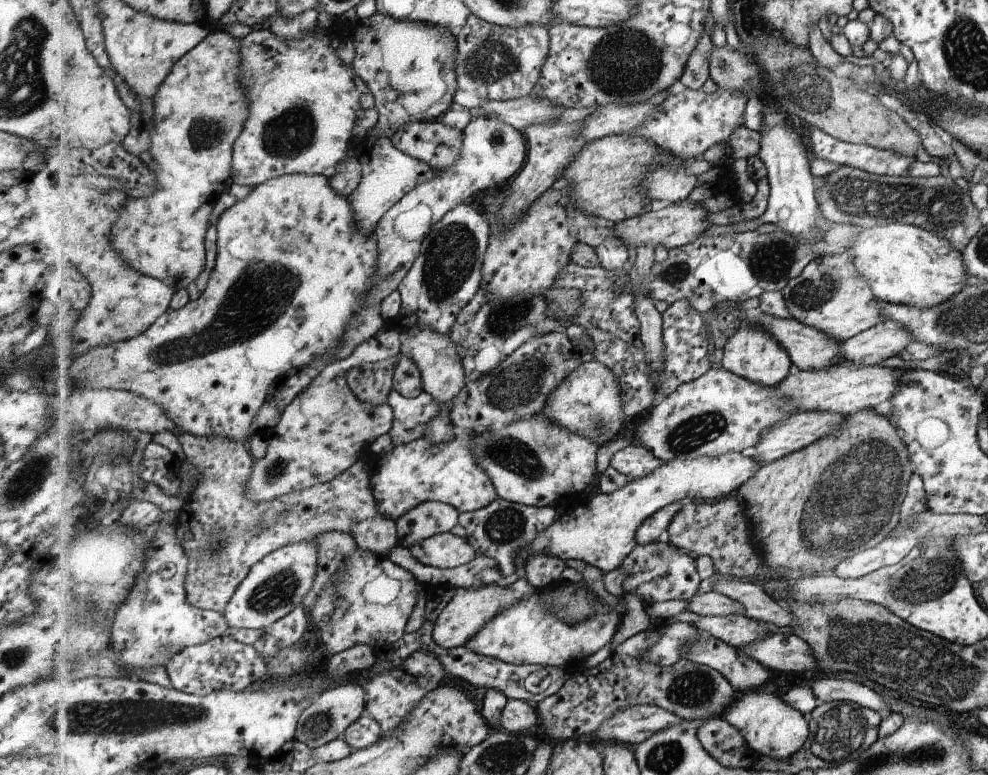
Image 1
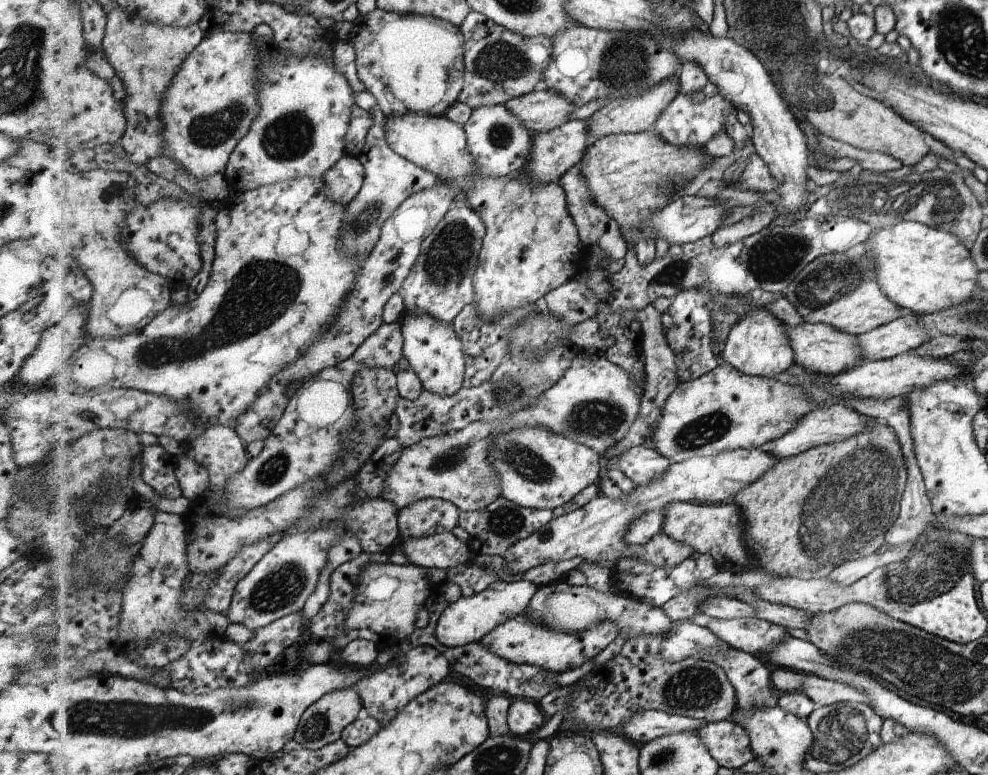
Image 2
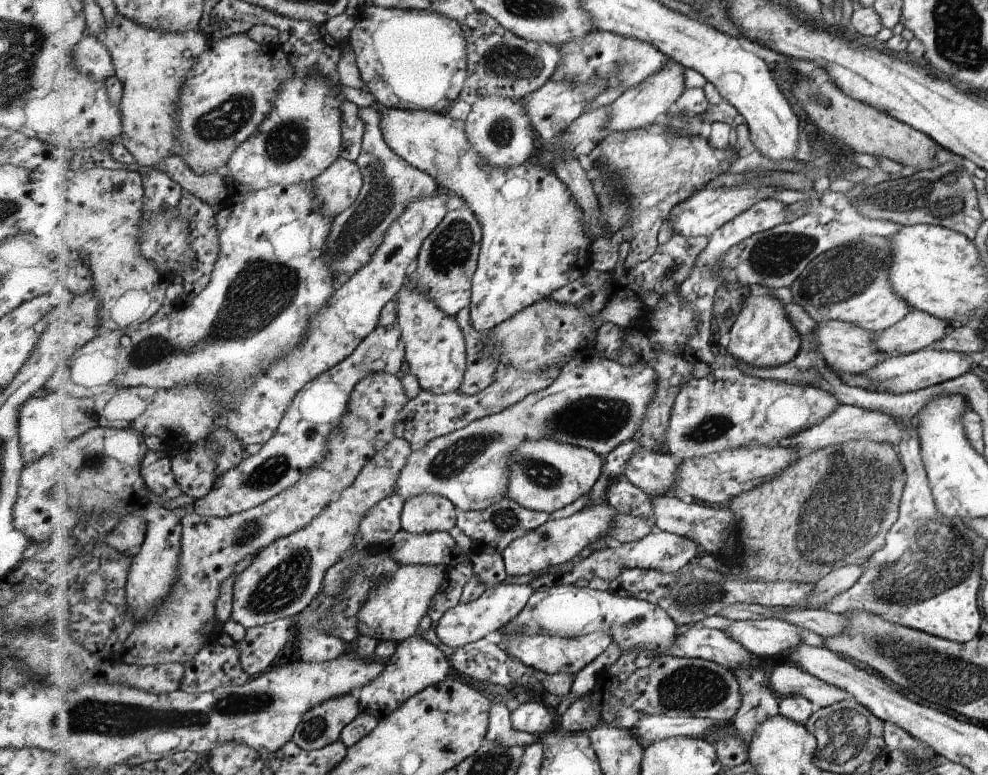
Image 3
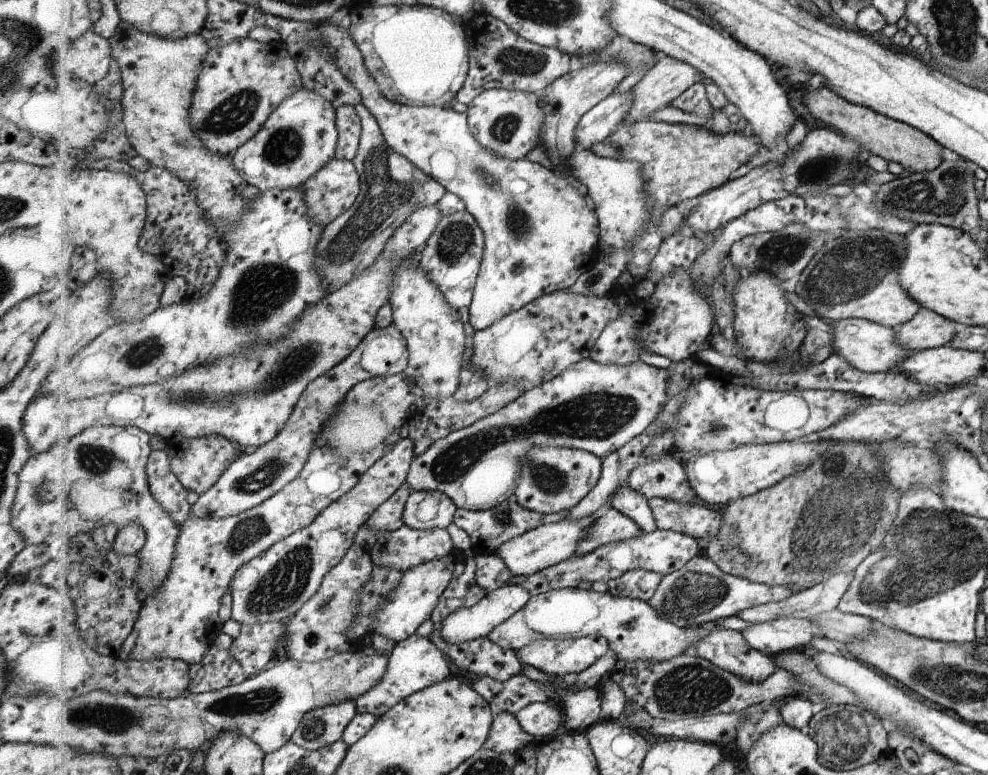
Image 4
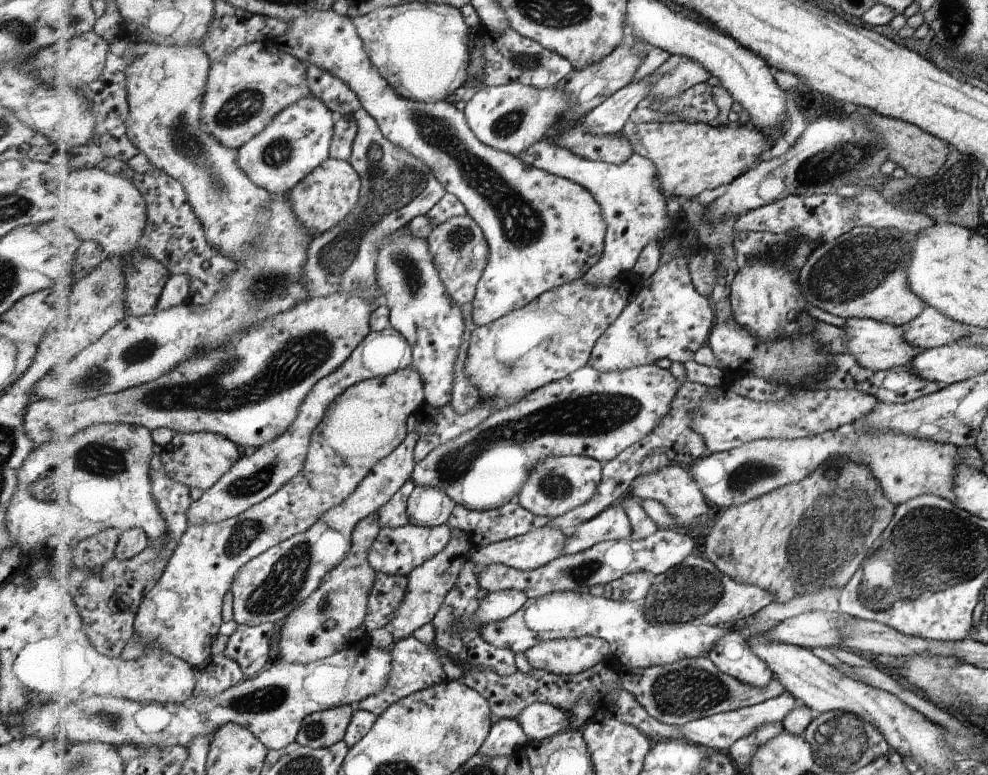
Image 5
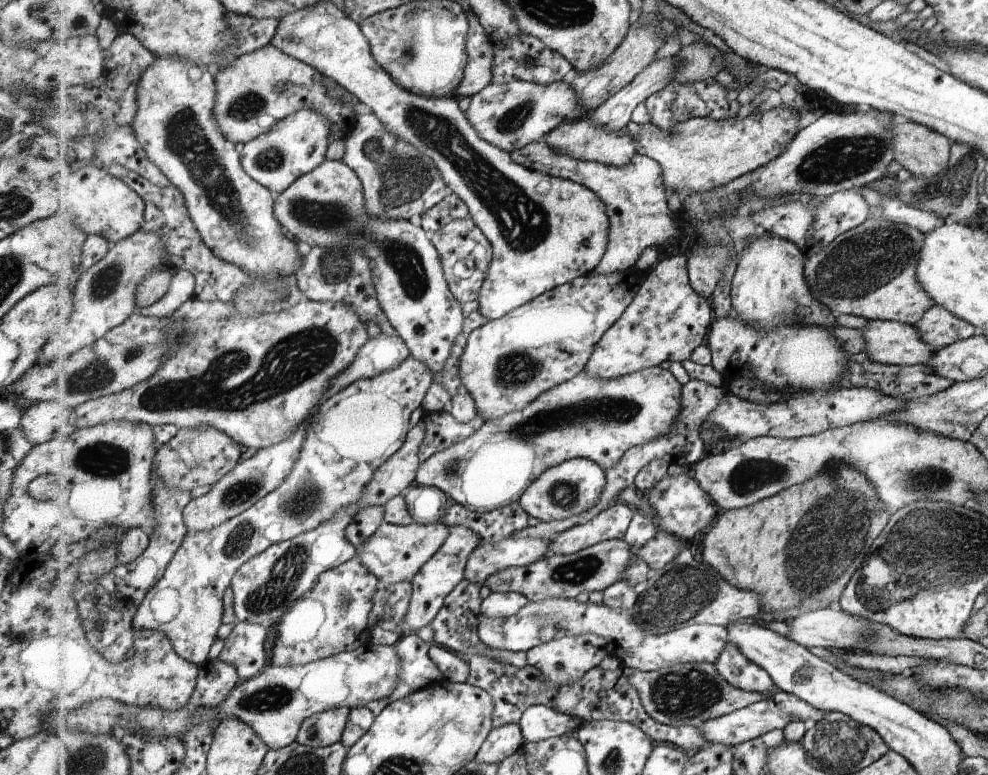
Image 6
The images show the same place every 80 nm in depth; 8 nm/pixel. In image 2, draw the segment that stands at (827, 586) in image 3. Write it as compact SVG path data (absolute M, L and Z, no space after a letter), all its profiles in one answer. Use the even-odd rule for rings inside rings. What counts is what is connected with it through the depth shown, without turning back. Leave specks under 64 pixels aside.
M903 545L899 548L891 548L883 554L877 552L877 554L867 554L865 558L851 559L850 562L845 562L839 566L837 570L833 570L829 580L833 580L835 584L841 584L841 586L851 586L861 578L867 577L877 568L901 562L909 550L910 545Z

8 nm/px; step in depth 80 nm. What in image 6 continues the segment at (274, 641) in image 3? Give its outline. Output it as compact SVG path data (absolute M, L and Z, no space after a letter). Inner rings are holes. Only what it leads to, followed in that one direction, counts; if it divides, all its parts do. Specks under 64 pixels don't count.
M238 621L229 638L226 638L220 659L237 669L241 681L261 674L266 668L267 629L259 623Z

